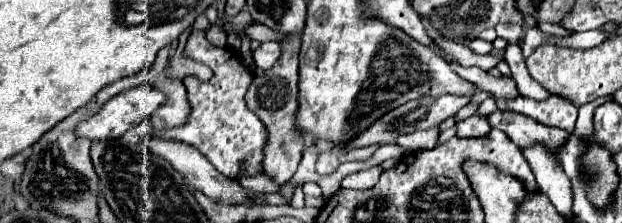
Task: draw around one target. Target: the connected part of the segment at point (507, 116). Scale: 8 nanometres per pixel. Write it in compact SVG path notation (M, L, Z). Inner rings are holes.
M494 112L488 118L488 122L492 128L506 132L514 140L514 144L518 144L520 148L540 144L540 146L548 146L556 154L560 150L560 146L564 142L568 142L568 134L564 130L544 126L524 114L518 116L512 112Z

